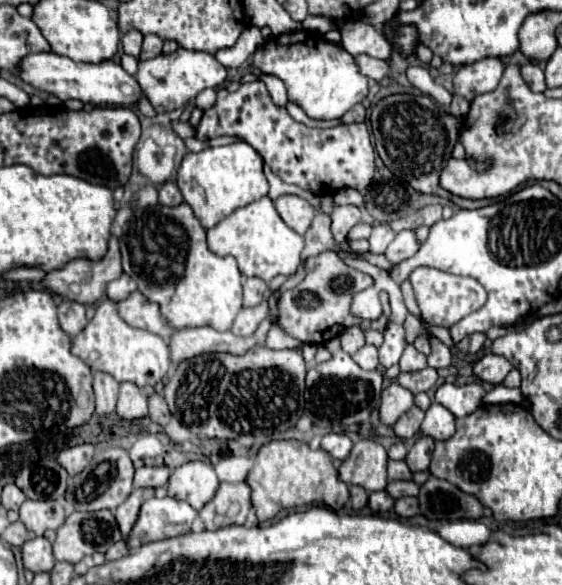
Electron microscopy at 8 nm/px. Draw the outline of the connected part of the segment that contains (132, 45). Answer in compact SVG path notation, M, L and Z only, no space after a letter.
M128 31L122 37L122 47L124 47L124 53L128 53L132 57L138 57L140 55L140 47L142 47L142 35L138 31Z

